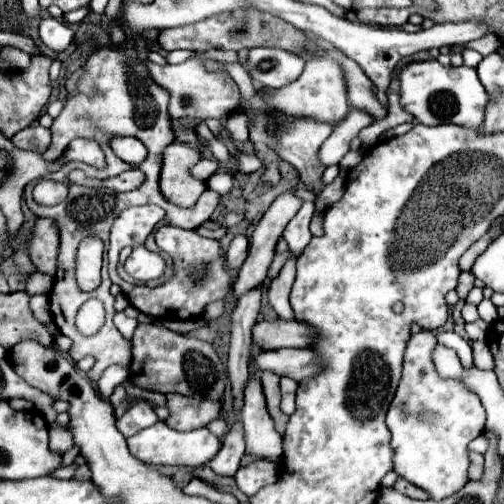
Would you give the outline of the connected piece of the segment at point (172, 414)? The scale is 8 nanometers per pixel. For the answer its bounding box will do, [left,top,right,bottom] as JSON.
[165,393,223,431]

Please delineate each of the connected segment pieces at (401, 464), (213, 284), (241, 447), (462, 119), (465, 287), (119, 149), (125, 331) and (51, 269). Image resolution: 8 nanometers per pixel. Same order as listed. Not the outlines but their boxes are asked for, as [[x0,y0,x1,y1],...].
[[387,331,485,501],[108,225,229,319],[209,421,245,475],[399,61,487,129],[455,271,475,301],[110,137,148,165],[113,311,139,340],[27,219,59,277]]

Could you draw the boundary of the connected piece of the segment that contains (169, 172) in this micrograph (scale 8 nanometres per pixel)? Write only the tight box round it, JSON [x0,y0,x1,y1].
[159,143,207,207]

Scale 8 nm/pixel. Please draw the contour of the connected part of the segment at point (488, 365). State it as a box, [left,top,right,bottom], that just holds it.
[473,341,493,369]

